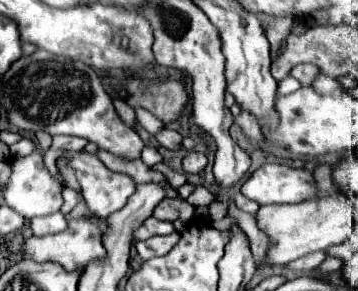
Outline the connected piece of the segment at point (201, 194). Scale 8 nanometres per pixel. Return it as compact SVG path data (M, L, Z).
M196 186L193 193L186 199L188 203L194 207L210 205L215 200L215 196L212 195L204 186Z

